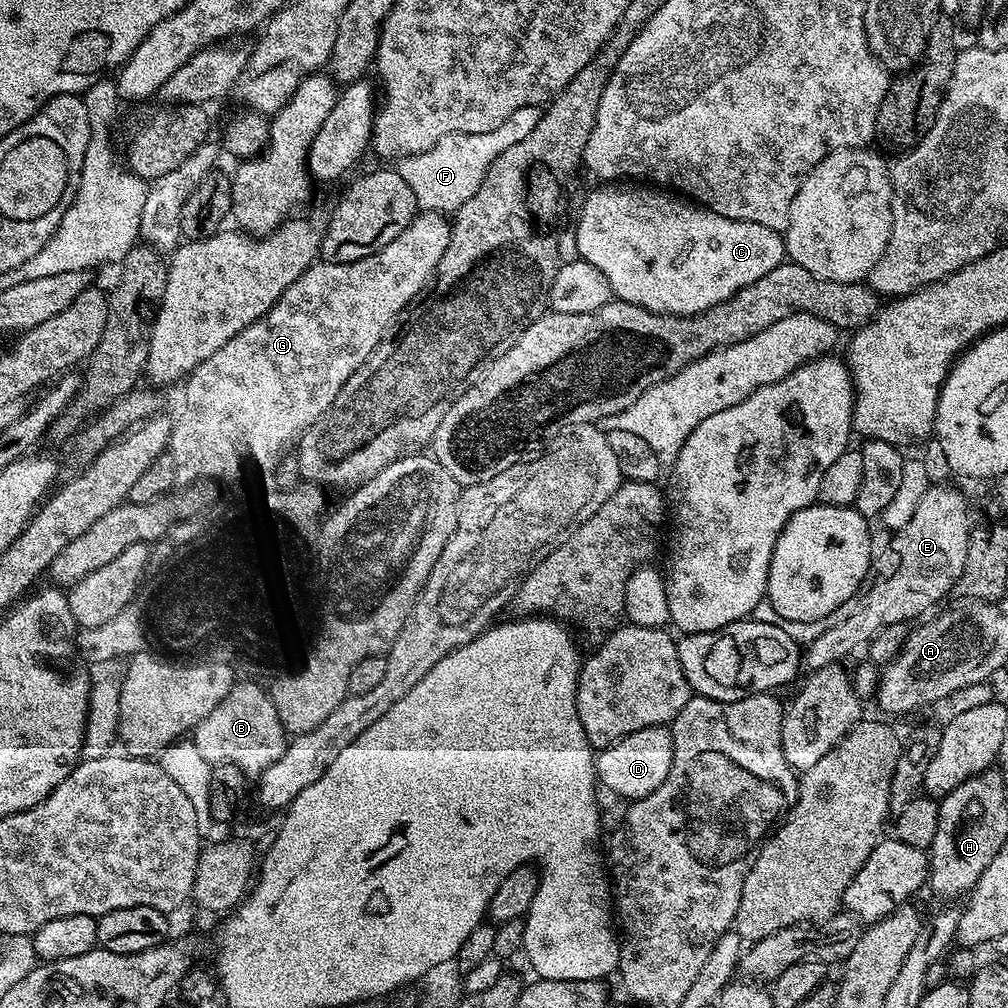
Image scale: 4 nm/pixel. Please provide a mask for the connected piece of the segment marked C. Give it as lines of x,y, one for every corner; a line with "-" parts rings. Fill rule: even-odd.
604,182
596,187
600,188
594,189
585,198
584,209
580,212
580,221
576,224
576,248
580,251
577,252
579,259
590,262
590,266
594,266
598,270
602,270
602,274
606,274
606,282
610,282
615,299
625,300
634,306
642,306
651,312
662,312
670,316
694,316
697,312
710,310
715,304
726,302
738,289
758,282
758,278
762,278
762,274
785,263
786,249
783,235
766,226
758,226
758,222
726,218
714,210
705,208
703,204
695,203
683,195
661,190
656,186
641,186
636,182

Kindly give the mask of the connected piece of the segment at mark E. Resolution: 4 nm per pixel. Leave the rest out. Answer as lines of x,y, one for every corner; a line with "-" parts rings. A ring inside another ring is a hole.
936,482
922,494
914,515
906,526
895,529
883,551
875,557
874,571
870,576
870,583
863,589
859,597
858,610
846,622
839,623
834,629
828,630
818,638
807,641
806,651
802,660
809,669
815,670
822,666
830,666
847,661
847,656
855,648
863,649
869,640
874,639
887,624
902,624
915,621
923,617
927,608
935,609
940,599
951,588
955,589
960,582
960,575
966,566
966,554
970,543
968,536
968,500
956,488
951,488
951,483

